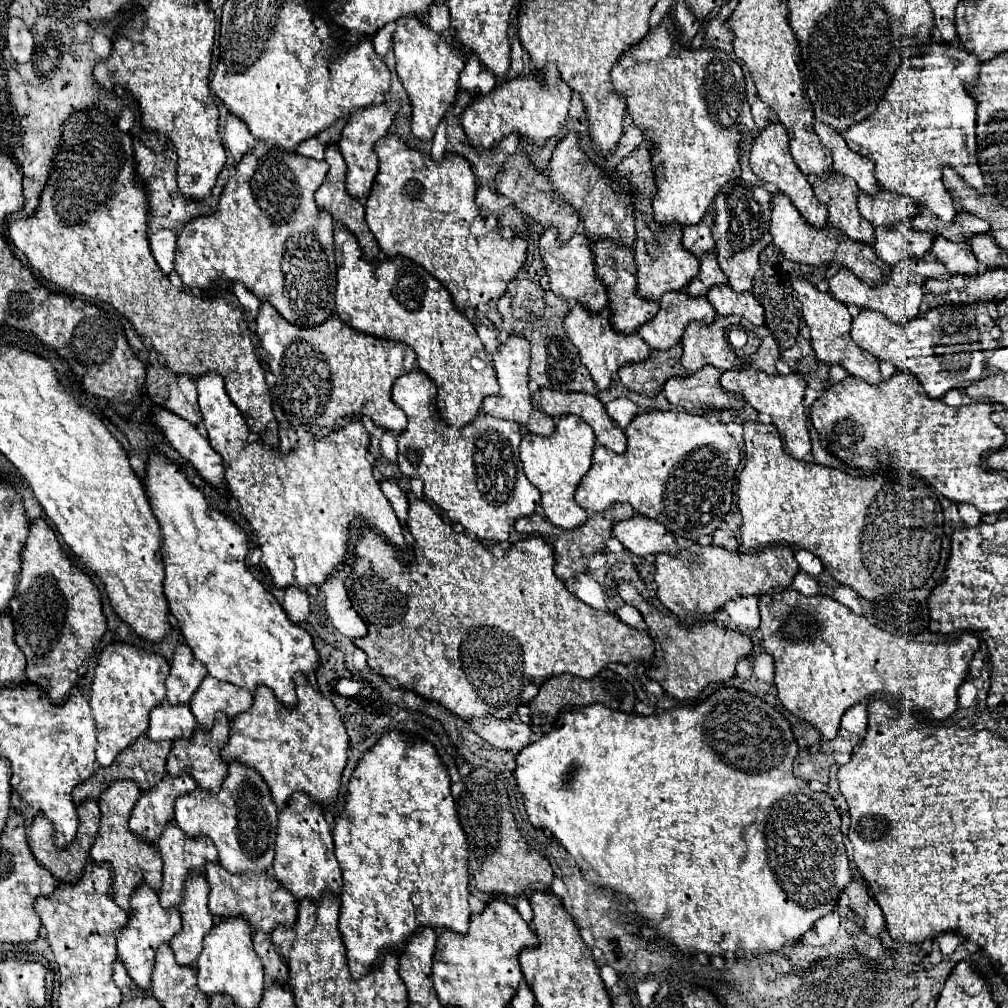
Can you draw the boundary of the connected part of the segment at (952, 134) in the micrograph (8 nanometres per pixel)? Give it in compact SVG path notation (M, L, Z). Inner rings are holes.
M909 37L903 38L903 54L901 66L887 86L883 98L877 104L877 110L861 120L861 124L853 124L845 132L845 142L851 150L865 154L875 162L875 178L877 182L895 194L905 194L913 198L913 202L921 210L931 210L943 222L951 222L955 218L955 208L949 192L943 186L943 164L951 164L977 192L985 194L983 174L977 164L977 138L975 138L975 110L977 100L967 92L965 82L973 82L977 78L977 56L971 56L961 46L951 46L941 42L939 38L929 38L927 42L913 42Z

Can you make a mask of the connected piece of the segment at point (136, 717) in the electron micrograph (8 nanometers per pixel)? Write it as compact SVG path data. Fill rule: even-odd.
M113 642L99 654L91 684L91 714L97 724L95 756L99 766L109 766L115 756L125 750L137 736L147 732L149 712L165 700L165 678L169 664L155 652L141 650L125 642Z

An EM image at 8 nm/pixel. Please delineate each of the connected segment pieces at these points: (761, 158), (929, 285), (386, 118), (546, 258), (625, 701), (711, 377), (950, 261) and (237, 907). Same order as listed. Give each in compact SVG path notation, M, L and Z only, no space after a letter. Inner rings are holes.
M769 122L769 126L765 130L759 132L759 136L751 142L751 152L749 152L749 164L753 168L753 172L759 176L761 182L765 184L773 184L777 190L785 192L795 208L801 212L801 216L817 226L817 228L825 228L825 222L827 222L827 208L823 208L823 204L815 198L813 194L813 188L807 180L807 176L797 168L797 164L793 162L791 158L791 152L789 152L789 138L787 138L787 130L781 122Z
M932 280L926 282L925 286L934 297L942 297L949 291L949 283L945 280Z
M391 100L391 102L383 102L383 104L373 104L373 106L367 106L367 108L359 108L357 112L351 114L347 126L343 128L341 138L339 138L339 148L341 148L341 154L343 154L343 158L347 162L347 192L353 198L359 198L361 200L361 198L365 198L369 194L371 184L373 184L375 174L377 174L375 142L387 134L387 130L391 128L393 118L395 118L399 106L401 106L399 100Z
M549 226L541 234L539 240L539 252L543 258L543 264L547 264L549 280L551 280L551 290L557 296L563 296L573 302L585 304L591 312L599 312L601 308L607 306L607 288L603 286L601 280L597 280L595 272L595 258L593 258L593 248L585 232L575 232L565 244L559 242L557 238L557 228Z
M603 668L591 680L583 680L583 678L577 678L573 674L559 674L559 676L545 680L539 686L539 694L537 694L537 698L533 698L533 704L529 704L529 708L531 708L531 722L541 726L541 724L553 724L557 720L559 712L565 710L567 706L587 706L587 704L601 702L613 710L633 712L635 700L637 700L637 696L635 696L633 686L627 680L623 680L619 674L611 672L609 668Z
M705 366L689 376L675 376L665 382L665 398L679 410L685 410L685 402L695 408L717 410L743 410L745 400L733 392L727 392L719 384L721 372L715 366Z
M935 236L931 254L935 258L939 258L951 274L971 274L971 276L977 274L979 262L977 262L975 254L971 252L969 244L951 242L943 236Z
M205 864L205 876L211 886L209 894L209 910L215 918L225 918L233 914L241 914L249 920L249 924L257 930L271 932L277 924L293 926L297 918L297 900L293 894L277 882L267 872L241 872L241 874L231 874L221 864Z

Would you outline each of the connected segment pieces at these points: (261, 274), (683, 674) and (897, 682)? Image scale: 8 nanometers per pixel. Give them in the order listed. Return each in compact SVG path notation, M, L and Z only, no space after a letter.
M257 140L255 148L235 164L235 170L235 176L221 192L217 212L189 220L177 236L175 272L181 276L183 288L209 292L219 278L227 278L243 284L261 302L273 304L293 324L321 324L321 320L335 314L335 244L333 220L329 212L317 208L313 196L325 180L329 164Z
M627 580L617 582L617 592L627 604L635 606L641 612L647 628L655 634L657 642L661 644L663 662L661 662L661 666L651 668L651 678L655 678L669 696L673 696L681 702L697 700L709 684L723 686L729 678L735 676L737 660L741 656L749 656L753 650L751 638L739 630L719 628L711 620L703 620L701 624L689 626L689 624L681 622L677 616L663 614L655 606L647 604L641 598L641 594L633 588L633 584Z
M795 590L767 592L759 596L759 612L763 648L775 662L775 688L781 704L801 720L813 724L827 740L837 736L839 720L847 708L877 695L896 696L904 704L904 707L896 707L901 712L921 711L935 720L949 718L957 710L957 688L965 682L969 662L979 648L979 638L973 632L959 632L957 642L939 644L925 644L889 634L873 626L865 616L851 612L847 606L823 594L805 596Z

